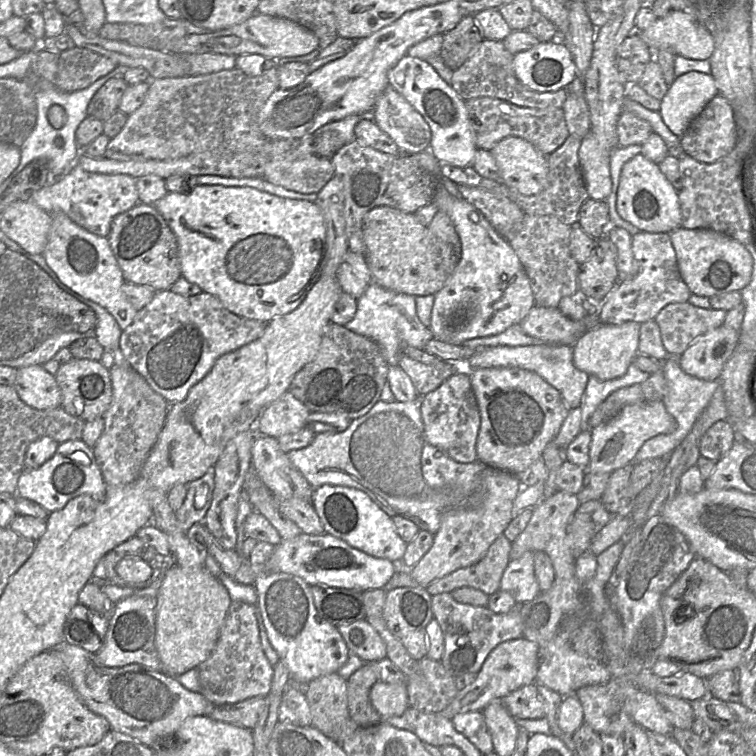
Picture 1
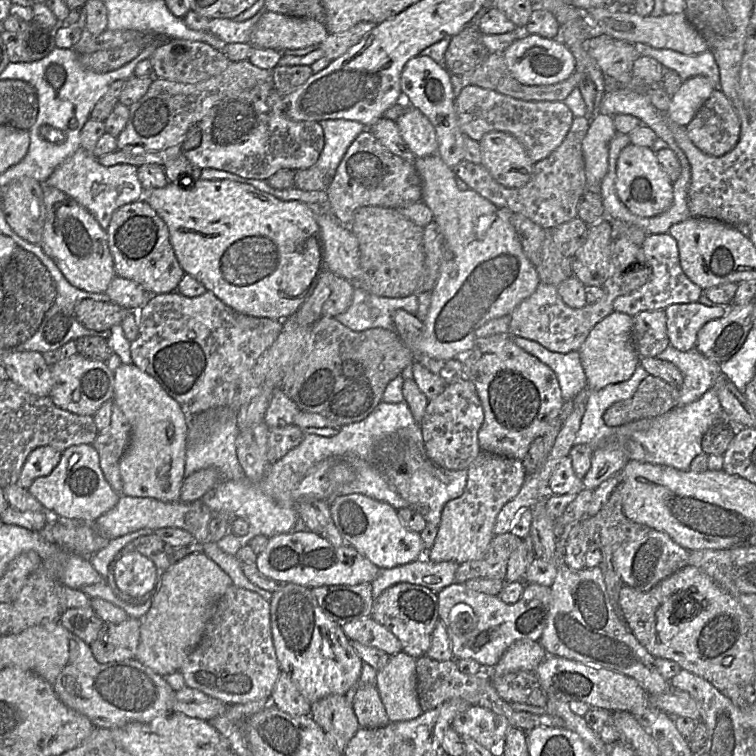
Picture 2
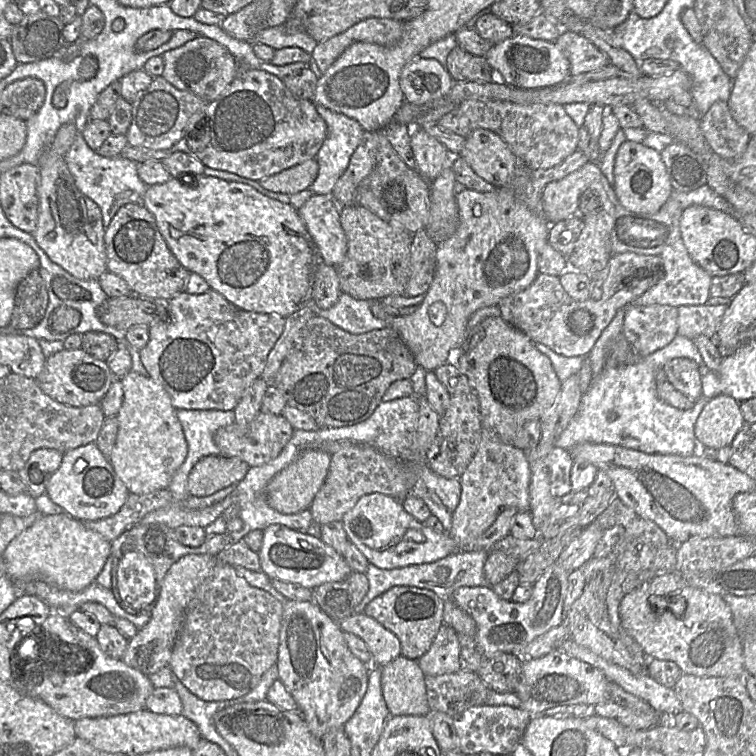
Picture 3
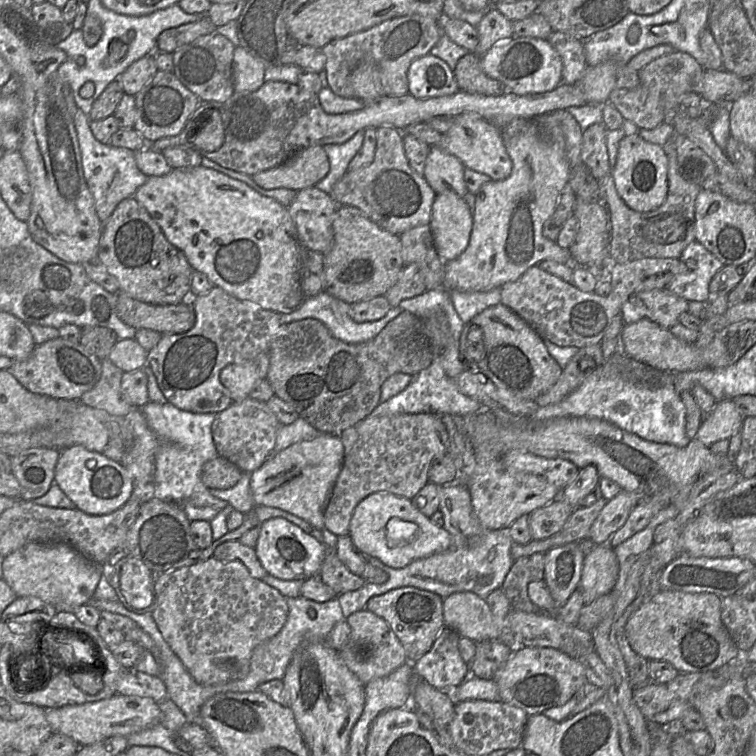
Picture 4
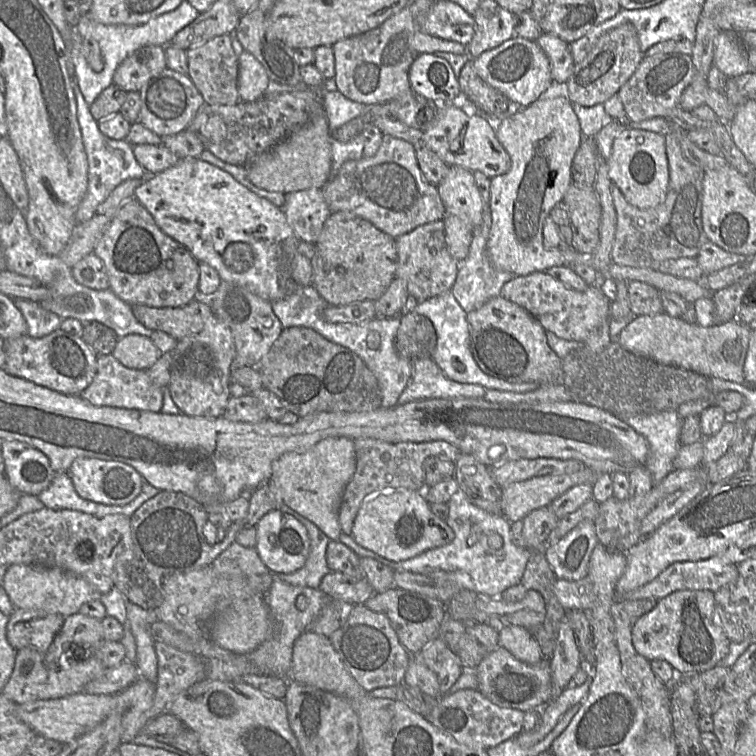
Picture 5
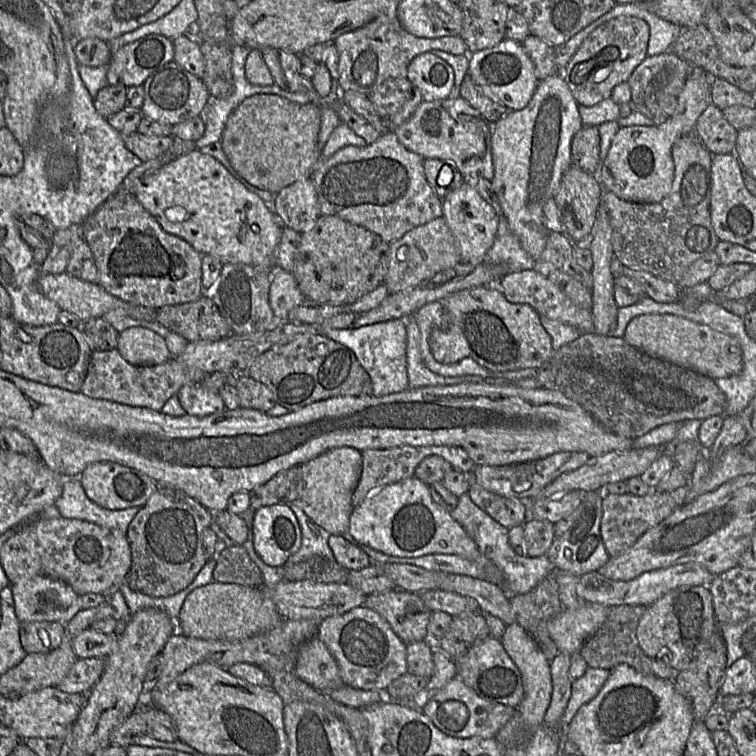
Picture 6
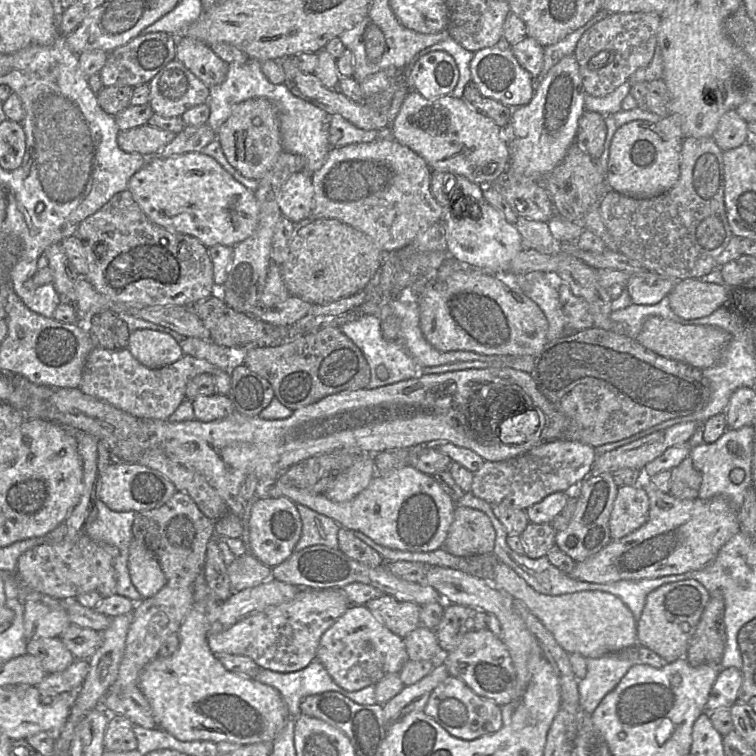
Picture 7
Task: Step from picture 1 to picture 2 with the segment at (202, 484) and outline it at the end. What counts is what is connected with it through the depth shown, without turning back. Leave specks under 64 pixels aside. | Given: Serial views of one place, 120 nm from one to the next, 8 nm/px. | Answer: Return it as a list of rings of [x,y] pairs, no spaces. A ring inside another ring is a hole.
[[[214,489],[191,503],[167,503],[153,498],[121,495],[117,504],[96,520],[95,528],[103,538],[110,541],[144,528],[157,530],[175,527],[187,530],[194,536],[195,541],[204,543],[208,540],[208,524],[212,519],[206,503],[213,494]]]

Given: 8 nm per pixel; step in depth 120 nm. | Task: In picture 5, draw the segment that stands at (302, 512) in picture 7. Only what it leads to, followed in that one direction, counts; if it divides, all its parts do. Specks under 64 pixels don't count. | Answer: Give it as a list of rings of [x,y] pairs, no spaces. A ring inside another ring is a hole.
[[[279,503],[275,508],[290,514],[306,529],[310,549],[305,564],[291,573],[278,574],[279,578],[291,585],[318,588],[323,577],[330,572],[326,561],[326,548],[330,539],[312,522],[299,515],[289,506]]]

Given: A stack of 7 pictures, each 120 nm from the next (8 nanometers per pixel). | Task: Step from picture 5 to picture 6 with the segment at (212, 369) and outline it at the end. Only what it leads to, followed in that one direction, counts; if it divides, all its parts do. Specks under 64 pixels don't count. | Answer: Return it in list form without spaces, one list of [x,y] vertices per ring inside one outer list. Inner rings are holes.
[[[202,382],[184,385],[176,396],[186,413],[193,416],[207,416],[226,409],[219,391],[207,389]]]

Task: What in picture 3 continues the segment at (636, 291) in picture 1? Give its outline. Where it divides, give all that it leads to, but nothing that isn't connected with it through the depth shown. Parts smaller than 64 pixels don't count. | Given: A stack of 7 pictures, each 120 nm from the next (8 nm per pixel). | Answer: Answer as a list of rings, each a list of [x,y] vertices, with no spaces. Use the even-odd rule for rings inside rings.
[[[682,239],[667,246],[660,254],[663,266],[663,276],[641,296],[635,298],[629,305],[649,306],[653,304],[681,305],[705,304],[710,296],[709,290],[712,277],[689,255]]]

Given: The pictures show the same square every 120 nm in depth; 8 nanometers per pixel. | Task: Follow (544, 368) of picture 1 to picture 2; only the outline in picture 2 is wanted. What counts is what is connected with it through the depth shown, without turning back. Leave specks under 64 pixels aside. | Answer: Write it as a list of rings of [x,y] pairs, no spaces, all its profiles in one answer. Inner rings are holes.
[[[523,337],[512,338],[518,347],[538,358],[554,371],[565,402],[571,401],[583,389],[587,388],[587,377],[581,365],[578,351],[552,352],[535,341]]]

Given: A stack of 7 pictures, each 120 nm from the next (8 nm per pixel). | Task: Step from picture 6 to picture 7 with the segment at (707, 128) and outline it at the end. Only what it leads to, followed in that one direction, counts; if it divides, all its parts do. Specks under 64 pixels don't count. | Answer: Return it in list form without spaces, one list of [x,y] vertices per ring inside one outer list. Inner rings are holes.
[[[729,110],[721,117],[712,139],[724,152],[739,147],[752,138],[747,122],[737,114],[736,110]]]

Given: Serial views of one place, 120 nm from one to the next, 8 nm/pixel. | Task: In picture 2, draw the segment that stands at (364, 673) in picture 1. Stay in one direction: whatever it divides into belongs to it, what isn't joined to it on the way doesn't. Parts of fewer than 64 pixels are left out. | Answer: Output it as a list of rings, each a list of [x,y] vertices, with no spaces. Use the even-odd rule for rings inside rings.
[[[358,684],[352,707],[360,728],[374,729],[389,723],[375,685]]]

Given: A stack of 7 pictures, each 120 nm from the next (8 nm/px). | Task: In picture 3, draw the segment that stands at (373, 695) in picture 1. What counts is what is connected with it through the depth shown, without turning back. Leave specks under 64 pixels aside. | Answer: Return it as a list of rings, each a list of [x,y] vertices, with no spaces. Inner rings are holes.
[[[402,654],[381,667],[381,688],[390,716],[415,715],[426,716],[430,709],[427,702],[425,674],[417,660]]]

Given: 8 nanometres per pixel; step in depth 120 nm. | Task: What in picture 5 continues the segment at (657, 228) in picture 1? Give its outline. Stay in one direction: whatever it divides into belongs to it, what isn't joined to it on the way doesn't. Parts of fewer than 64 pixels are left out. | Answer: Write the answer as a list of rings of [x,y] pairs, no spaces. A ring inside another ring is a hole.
[[[625,128],[614,139],[610,158],[607,160],[608,174],[626,201],[640,209],[656,207],[664,202],[669,184],[669,166],[666,153],[665,136],[648,130]]]

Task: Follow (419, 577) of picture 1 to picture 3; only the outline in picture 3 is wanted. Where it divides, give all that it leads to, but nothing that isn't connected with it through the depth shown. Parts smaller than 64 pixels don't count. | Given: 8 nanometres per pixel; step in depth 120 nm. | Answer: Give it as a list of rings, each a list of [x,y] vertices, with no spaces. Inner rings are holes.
[[[482,428],[478,450],[460,477],[461,498],[452,516],[452,526],[447,531],[456,541],[460,551],[473,551],[476,540],[494,523],[505,509],[514,507],[527,511],[530,506],[529,485],[531,470],[527,452],[502,442],[494,433]]]

